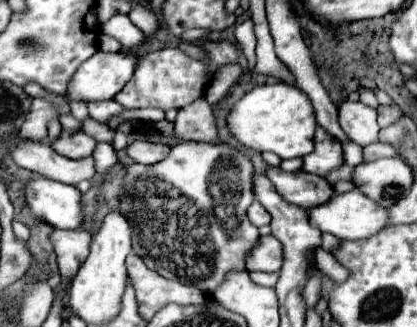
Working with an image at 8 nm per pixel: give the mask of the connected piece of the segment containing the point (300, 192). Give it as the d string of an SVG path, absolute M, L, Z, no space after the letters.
M266 167L264 173L274 183L274 189L284 201L298 205L302 209L312 209L316 205L322 205L334 195L332 185L326 179L310 175L306 171L286 173L280 167Z

